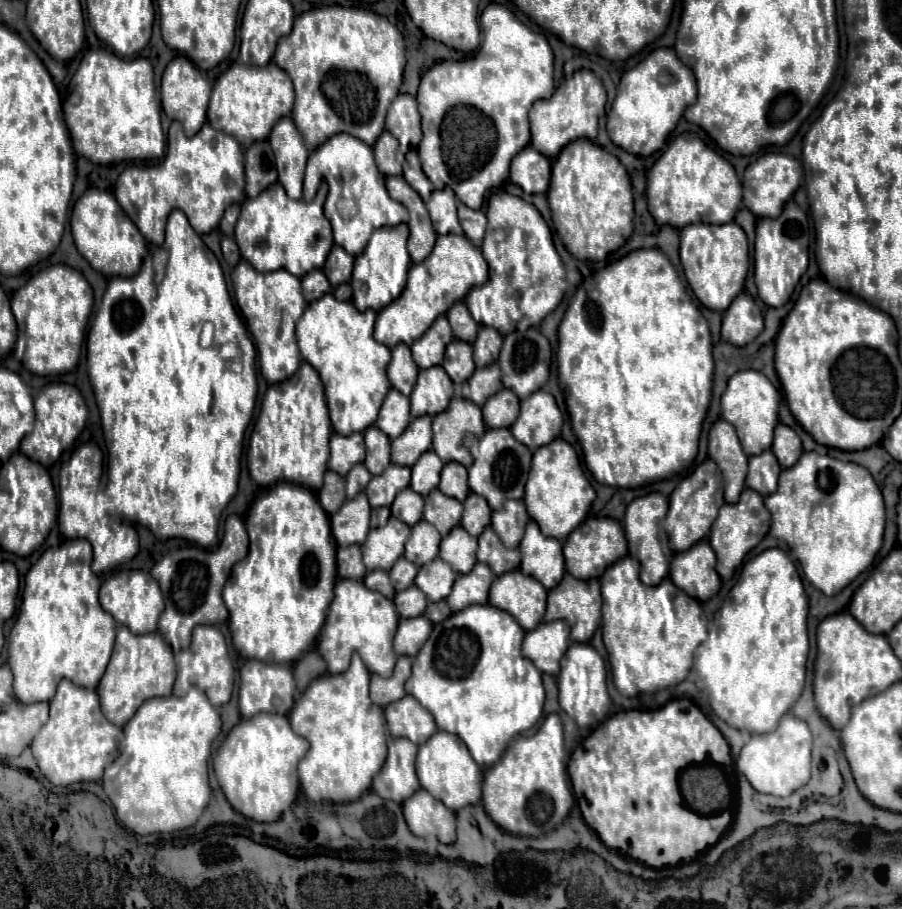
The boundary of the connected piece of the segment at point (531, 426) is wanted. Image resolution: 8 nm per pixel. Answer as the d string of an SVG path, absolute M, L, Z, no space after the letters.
M536 391L534 395L522 399L520 415L510 427L514 439L530 447L530 451L554 441L560 435L562 413L554 397L546 391Z

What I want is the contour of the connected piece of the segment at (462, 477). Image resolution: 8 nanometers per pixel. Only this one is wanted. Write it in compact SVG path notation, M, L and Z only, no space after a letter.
M446 463L440 475L440 485L438 489L444 495L450 495L458 501L464 501L466 495L470 493L468 489L468 475L466 475L466 467L460 463Z

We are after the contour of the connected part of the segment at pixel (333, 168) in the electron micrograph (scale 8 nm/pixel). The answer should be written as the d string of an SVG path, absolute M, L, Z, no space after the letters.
M332 135L308 157L304 199L312 201L322 183L328 185L324 211L334 229L334 243L344 247L354 257L362 253L362 247L366 245L366 235L370 235L372 229L406 223L406 207L390 199L384 187L384 175L380 175L374 163L372 147L362 143L360 139L354 139L352 135Z

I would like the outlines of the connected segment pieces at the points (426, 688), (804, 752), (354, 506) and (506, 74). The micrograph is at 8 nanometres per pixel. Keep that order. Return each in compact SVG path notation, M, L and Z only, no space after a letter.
M470 605L434 625L428 641L414 657L412 675L406 681L406 693L414 695L422 703L422 707L432 713L438 729L458 735L480 767L496 763L508 741L520 731L536 725L542 717L542 673L534 667L534 663L530 663L530 659L520 653L522 639L524 629L510 613L490 605Z
M786 713L780 719L776 731L752 735L752 739L742 747L736 759L736 767L740 773L744 773L744 777L758 793L788 797L810 781L810 751L812 751L812 733L806 721L794 717L792 713Z
M358 493L354 499L346 501L342 509L330 517L332 535L338 547L348 545L362 545L368 535L368 521L370 521L370 503L364 493Z
M490 3L482 15L480 15L480 25L482 25L482 45L480 45L480 51L470 57L470 59L462 59L462 61L440 61L436 63L434 67L430 67L422 81L420 81L420 89L418 89L418 95L416 95L416 101L418 101L418 111L420 111L420 117L422 117L422 131L424 131L424 137L418 145L418 155L420 155L420 163L422 163L422 171L426 173L426 177L432 181L434 189L442 189L444 185L452 187L456 197L470 209L480 209L484 199L486 199L486 193L492 189L492 187L498 187L502 185L506 179L508 179L508 167L510 167L510 159L530 143L530 127L528 127L528 109L532 107L534 101L538 99L548 99L552 93L554 93L554 55L552 55L552 49L546 41L546 37L542 33L536 33L532 31L530 27L526 27L524 23L520 23L516 19L516 15L502 7L502 5L496 5L496 3Z

